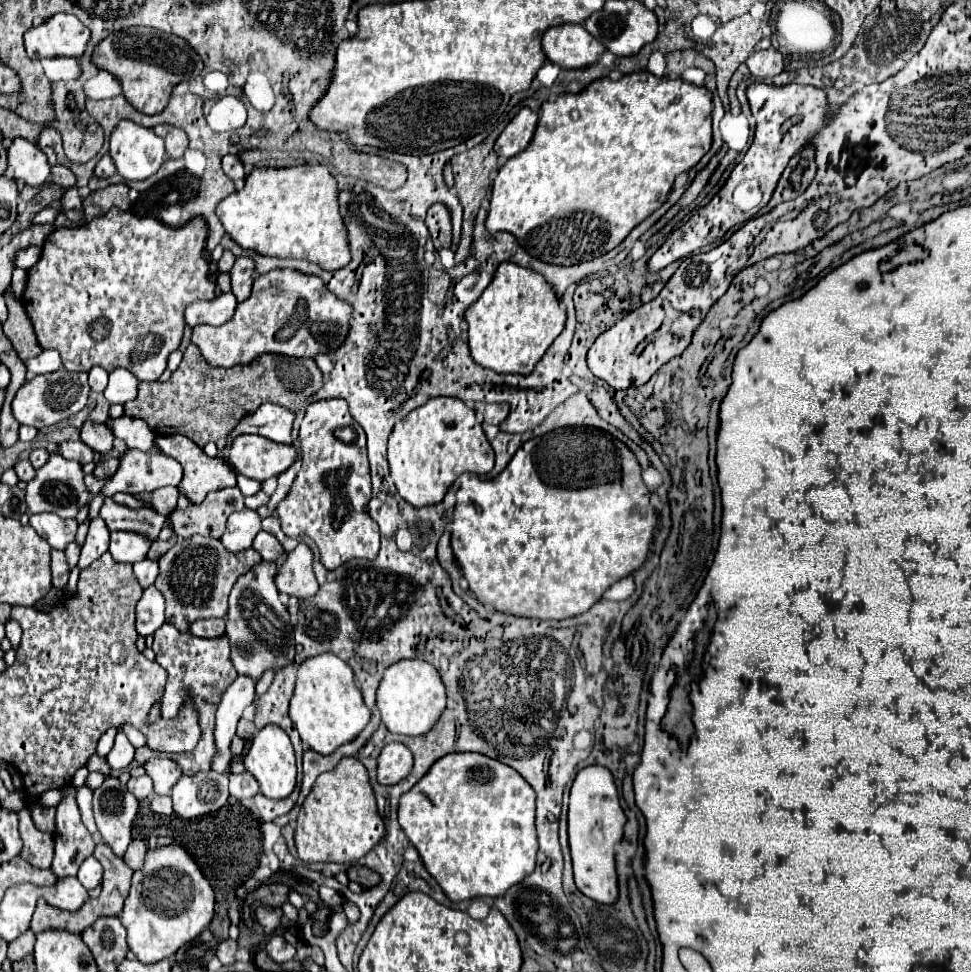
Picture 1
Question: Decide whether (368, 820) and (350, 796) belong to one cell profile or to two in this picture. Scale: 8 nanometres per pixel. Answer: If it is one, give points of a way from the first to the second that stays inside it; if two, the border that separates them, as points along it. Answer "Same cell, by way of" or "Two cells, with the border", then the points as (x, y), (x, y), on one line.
Same cell, by way of (365, 806)

